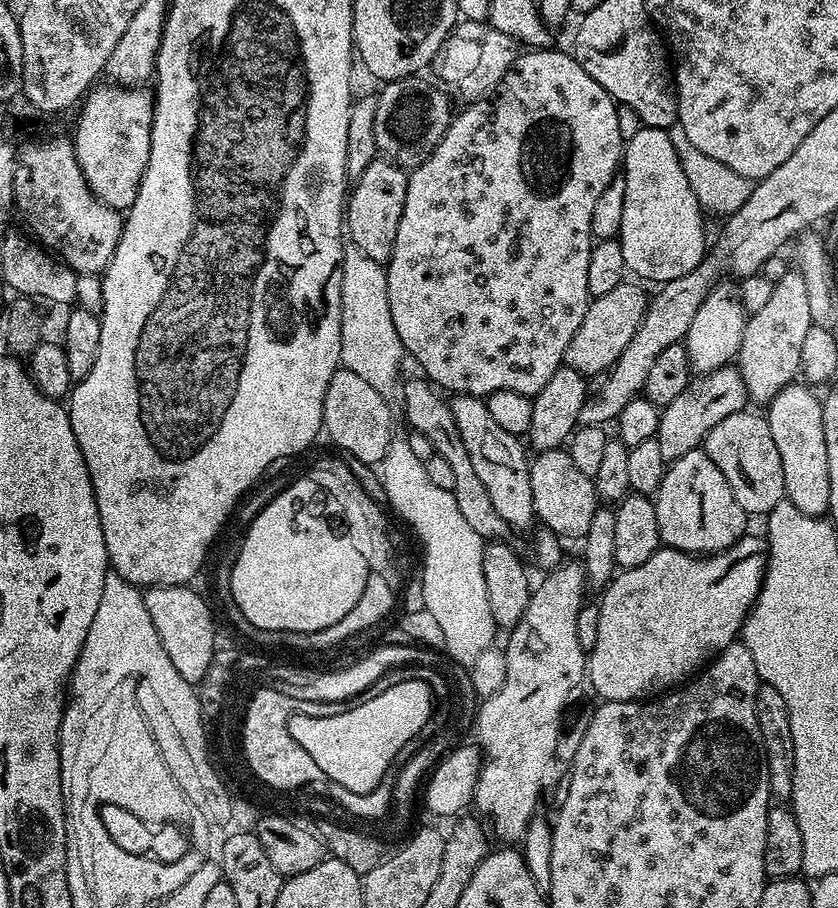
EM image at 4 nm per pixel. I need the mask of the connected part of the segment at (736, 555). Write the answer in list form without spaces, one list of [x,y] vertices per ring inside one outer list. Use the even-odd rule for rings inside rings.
[[[745,534],[741,540],[734,542],[734,546],[711,554],[693,554],[691,552],[683,552],[677,548],[661,546],[657,548],[654,554],[650,554],[650,558],[646,558],[646,562],[642,562],[642,566],[626,568],[617,571],[613,575],[610,583],[603,589],[602,595],[604,597],[599,597],[598,600],[600,605],[600,613],[598,614],[598,642],[594,642],[594,646],[586,656],[586,680],[587,683],[592,683],[592,688],[600,695],[599,699],[601,701],[643,701],[645,698],[652,698],[657,694],[667,693],[669,690],[675,689],[681,682],[695,677],[715,657],[717,652],[721,652],[726,645],[733,643],[741,635],[744,620],[756,604],[760,588],[764,585],[764,572],[768,568],[768,554],[765,541],[761,537],[759,540],[758,537],[752,535]]]

